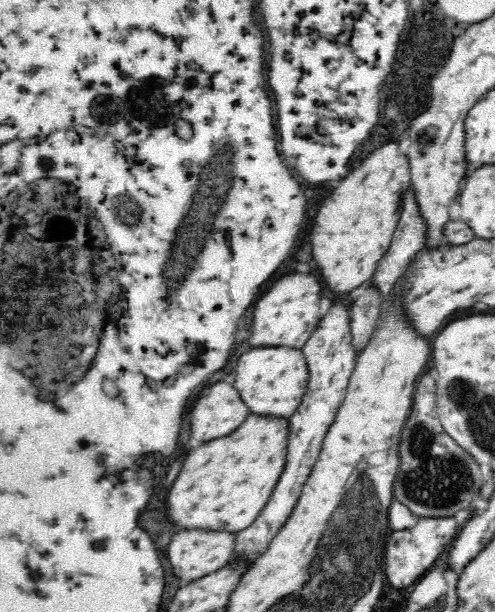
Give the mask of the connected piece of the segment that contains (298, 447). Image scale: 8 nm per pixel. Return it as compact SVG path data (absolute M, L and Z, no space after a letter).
M334 297L331 307L322 318L319 318L318 326L301 348L306 357L309 381L300 406L288 418L290 436L286 468L282 471L280 482L275 486L258 518L248 528L237 532L234 556L246 557L254 563L268 549L270 541L276 537L282 525L290 518L302 487L320 456L326 433L345 399L350 375L354 372L357 361L351 343L353 336L350 326L350 306L350 303L341 303L340 297Z

